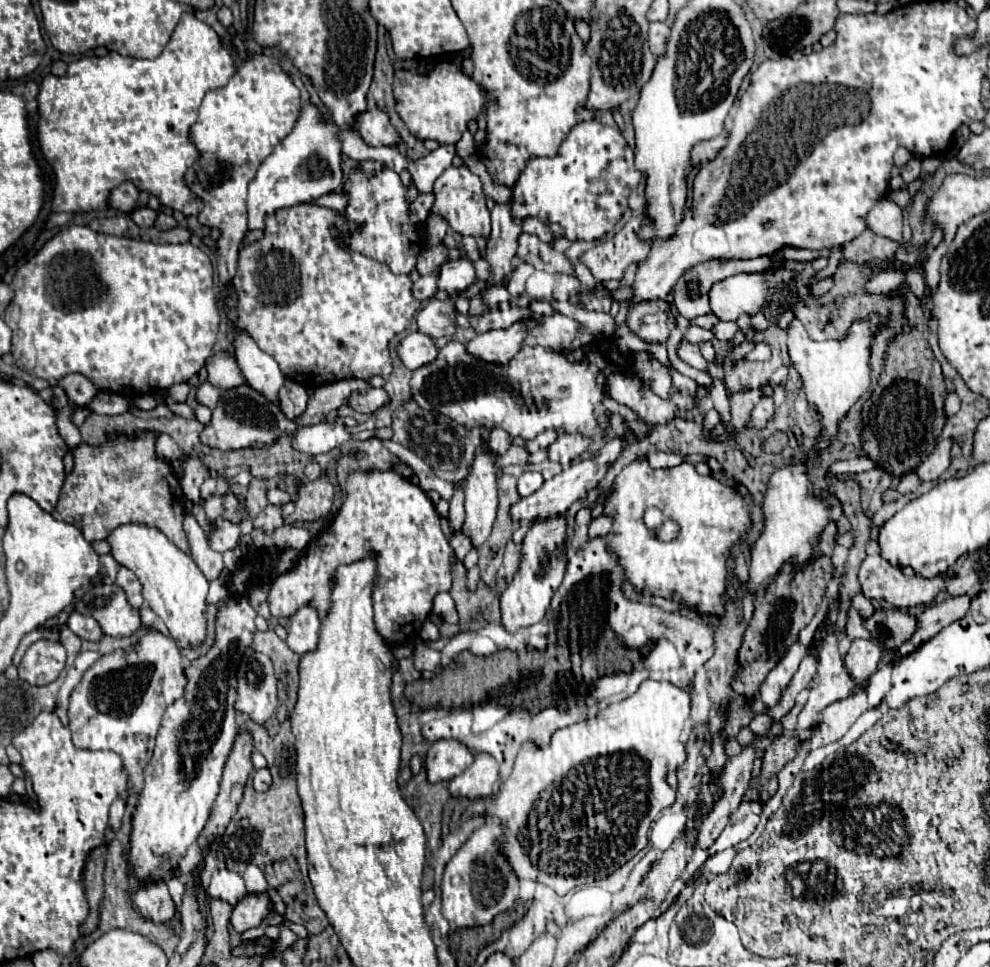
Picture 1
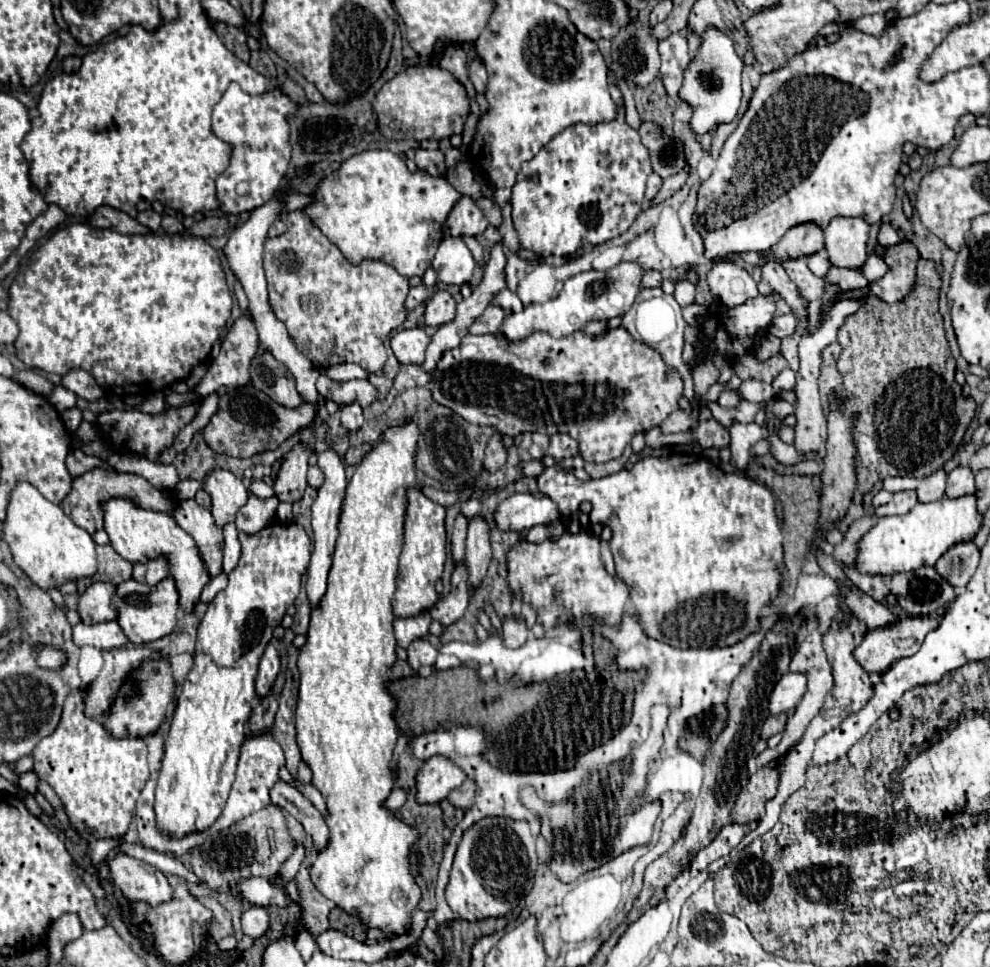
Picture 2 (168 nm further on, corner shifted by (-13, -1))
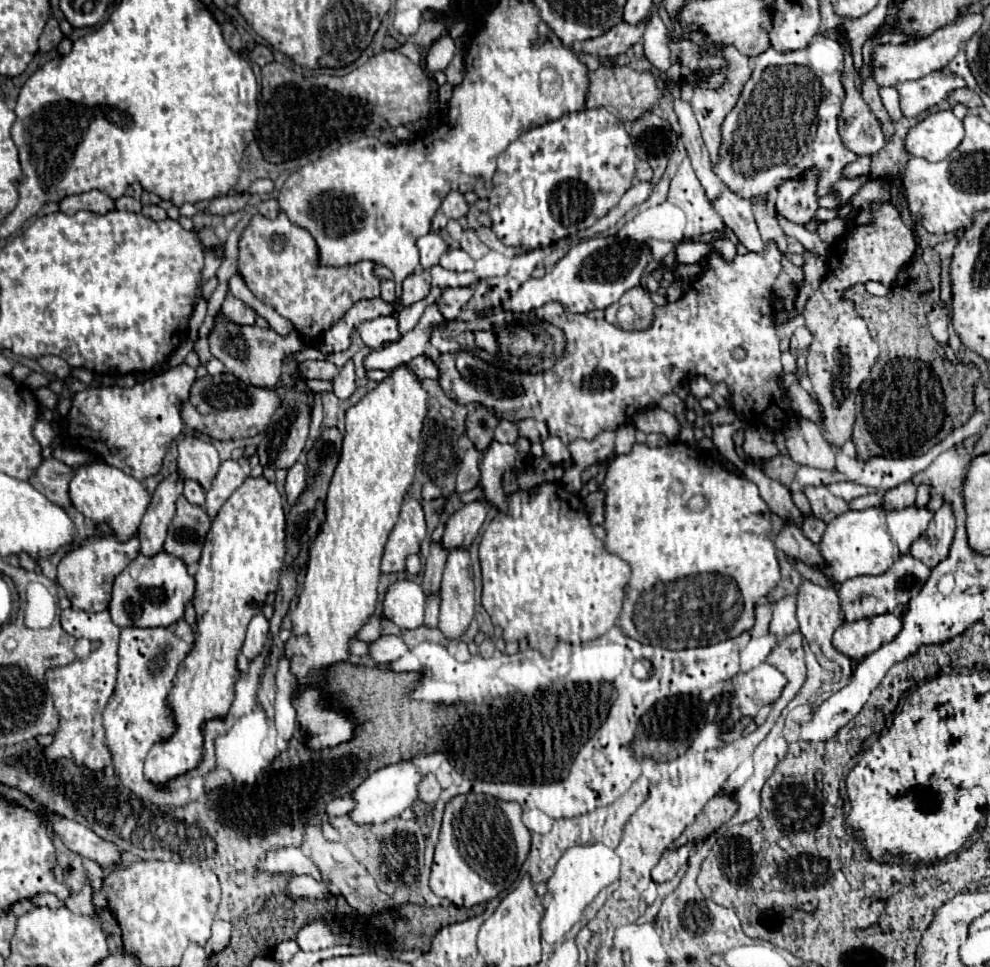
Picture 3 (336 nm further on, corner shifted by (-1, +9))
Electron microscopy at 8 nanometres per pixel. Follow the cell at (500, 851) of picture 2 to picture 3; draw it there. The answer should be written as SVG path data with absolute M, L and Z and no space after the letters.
M481 793L455 795L443 813L429 887L437 897L445 897L457 907L473 907L489 901L515 883L529 855L529 843L531 833L521 821L519 803Z

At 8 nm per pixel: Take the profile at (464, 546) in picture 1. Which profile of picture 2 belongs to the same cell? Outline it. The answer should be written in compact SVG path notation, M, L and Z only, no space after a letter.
M465 561L459 563L453 571L453 577L451 577L451 593L449 595L443 595L431 609L429 609L429 615L439 621L441 625L451 625L455 623L457 619L463 617L467 605L469 605L469 589L467 589L467 569L465 569Z

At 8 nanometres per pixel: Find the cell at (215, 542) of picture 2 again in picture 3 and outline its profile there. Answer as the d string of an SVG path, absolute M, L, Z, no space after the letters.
M183 495L177 499L177 513L169 523L167 539L163 549L179 559L183 559L189 567L195 567L201 557L201 547L205 543L205 535L211 527L209 515L191 505Z

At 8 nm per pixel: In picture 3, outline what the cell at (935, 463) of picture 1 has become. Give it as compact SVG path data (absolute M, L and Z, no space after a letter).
M905 481L905 483L901 483L901 485L883 493L881 507L885 511L895 511L895 509L901 509L901 507L909 507L909 505L913 505L915 495L917 495L917 487L909 481Z

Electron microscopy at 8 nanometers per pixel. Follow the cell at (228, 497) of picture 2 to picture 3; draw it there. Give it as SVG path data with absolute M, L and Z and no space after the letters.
M185 435L179 441L177 449L179 449L177 465L183 479L195 479L197 483L201 483L203 489L209 489L221 465L217 449L211 443L193 435Z

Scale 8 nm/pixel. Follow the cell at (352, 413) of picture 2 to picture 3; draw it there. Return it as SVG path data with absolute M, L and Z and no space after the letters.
M349 359L337 373L337 377L333 379L333 393L339 399L347 399L351 397L351 393L355 391L355 371L353 371L353 361Z

